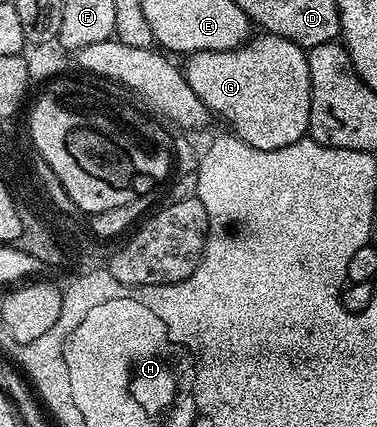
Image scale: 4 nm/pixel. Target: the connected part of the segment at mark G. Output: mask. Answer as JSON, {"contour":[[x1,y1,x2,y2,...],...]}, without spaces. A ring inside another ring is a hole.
{"contour":[[259,32,243,45,224,51,200,51,185,58,184,72,188,87,196,91,211,114,223,117,231,125,233,136,260,151,288,147,303,140,310,128,310,76,308,75,307,50,275,33]]}

